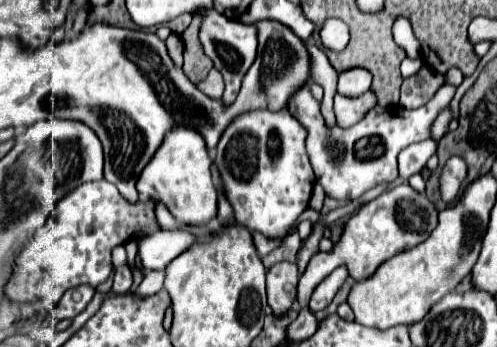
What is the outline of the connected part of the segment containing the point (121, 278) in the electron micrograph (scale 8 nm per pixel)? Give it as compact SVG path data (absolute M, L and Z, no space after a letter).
M116 247L112 251L112 263L114 263L114 285L112 285L112 291L118 293L118 295L128 293L130 287L132 287L132 271L128 267L124 247Z

